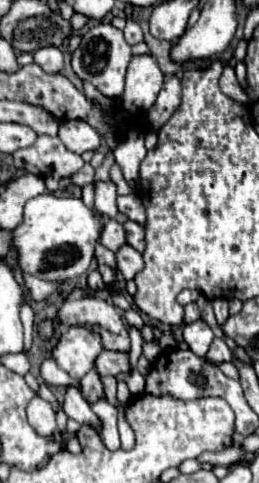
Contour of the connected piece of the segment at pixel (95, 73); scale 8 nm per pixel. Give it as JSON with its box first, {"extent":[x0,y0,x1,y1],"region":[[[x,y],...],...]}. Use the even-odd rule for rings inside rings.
{"extent":[73,23,131,99],"region":[[[99,23],[91,27],[83,37],[79,49],[73,53],[73,71],[83,79],[93,83],[101,93],[111,99],[117,99],[123,93],[125,83],[125,69],[131,61],[131,45],[125,41],[123,31],[113,27],[111,23]]]}

